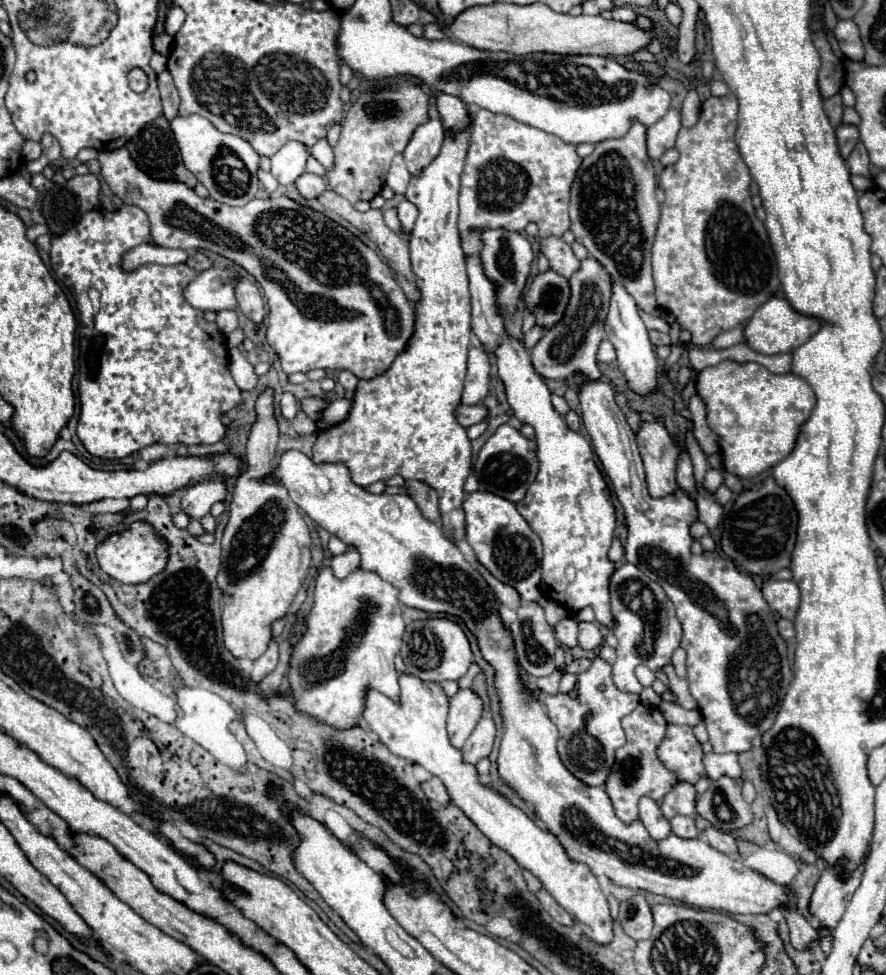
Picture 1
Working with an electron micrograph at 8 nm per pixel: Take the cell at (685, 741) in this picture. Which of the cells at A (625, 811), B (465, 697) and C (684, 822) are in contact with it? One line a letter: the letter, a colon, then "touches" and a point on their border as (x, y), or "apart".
A: touches (659, 758)
B: apart
C: apart

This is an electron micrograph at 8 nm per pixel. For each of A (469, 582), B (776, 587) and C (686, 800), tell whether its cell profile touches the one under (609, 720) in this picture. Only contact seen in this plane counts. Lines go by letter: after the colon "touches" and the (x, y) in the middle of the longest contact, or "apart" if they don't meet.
A: touches (558, 751)
B: apart
C: apart

